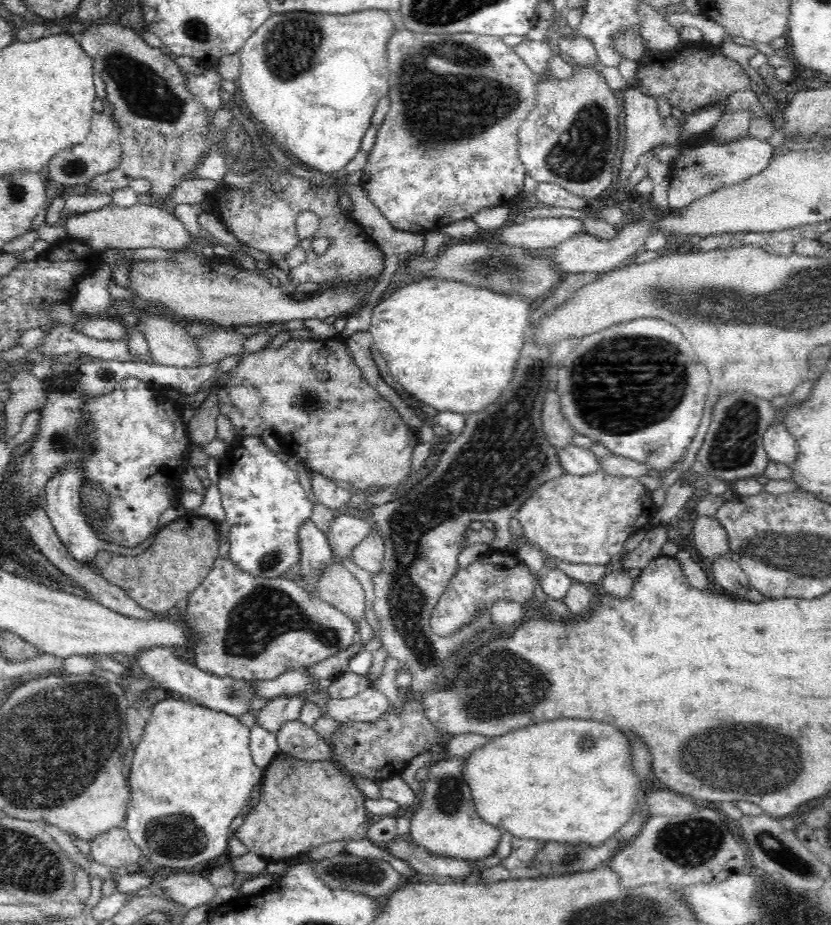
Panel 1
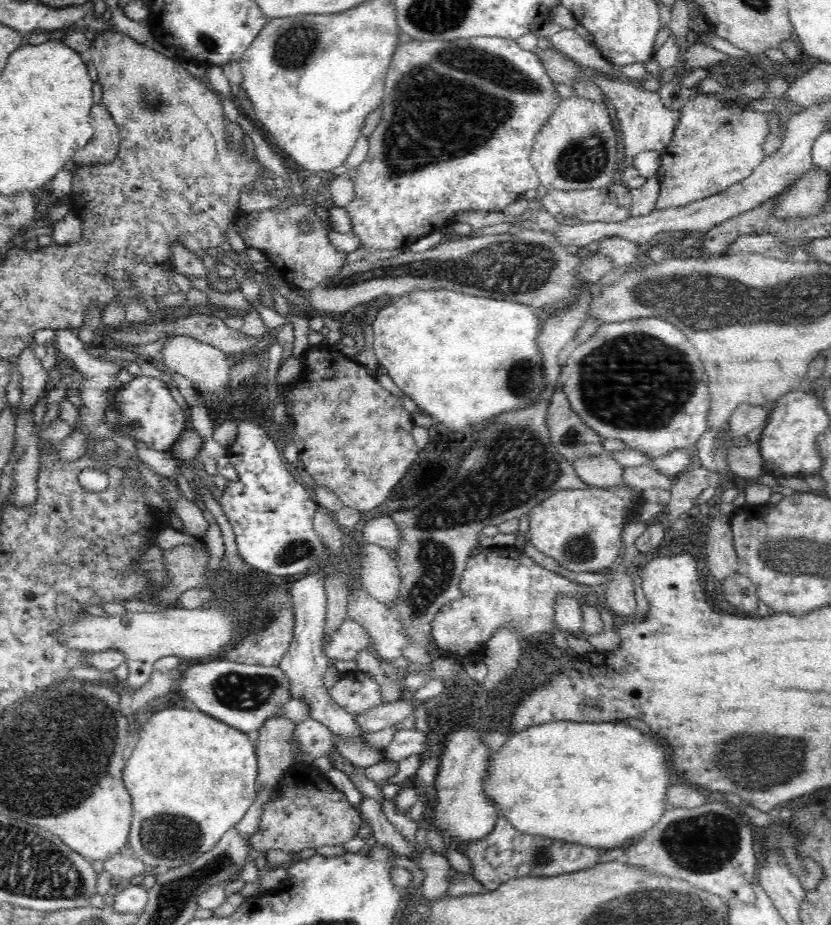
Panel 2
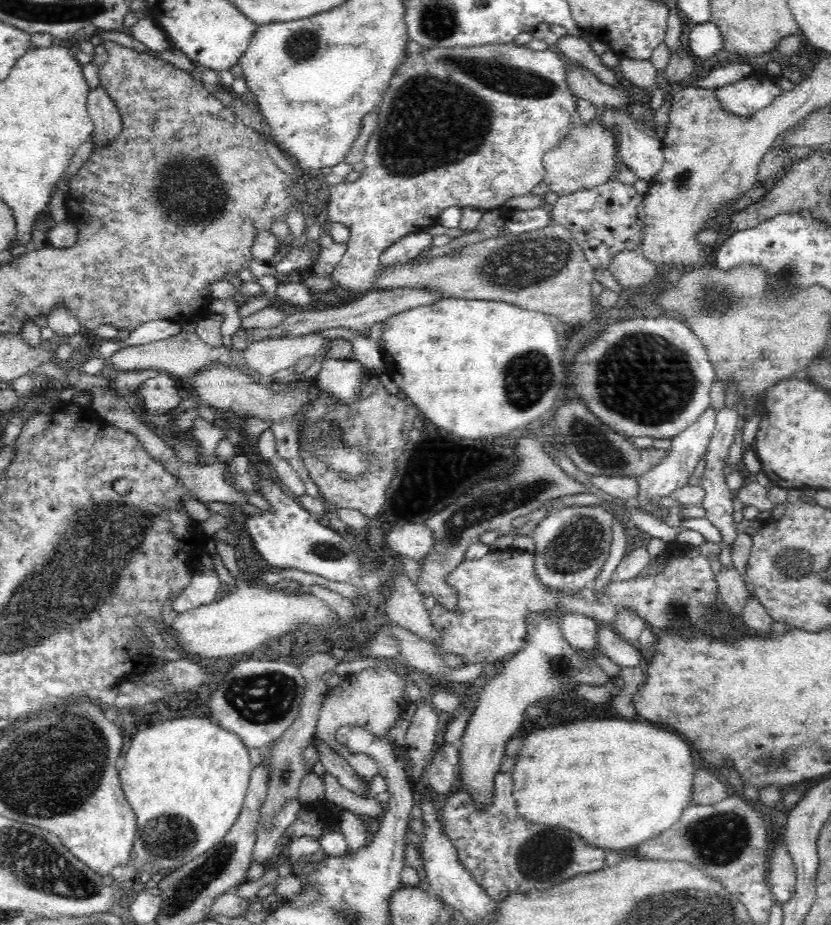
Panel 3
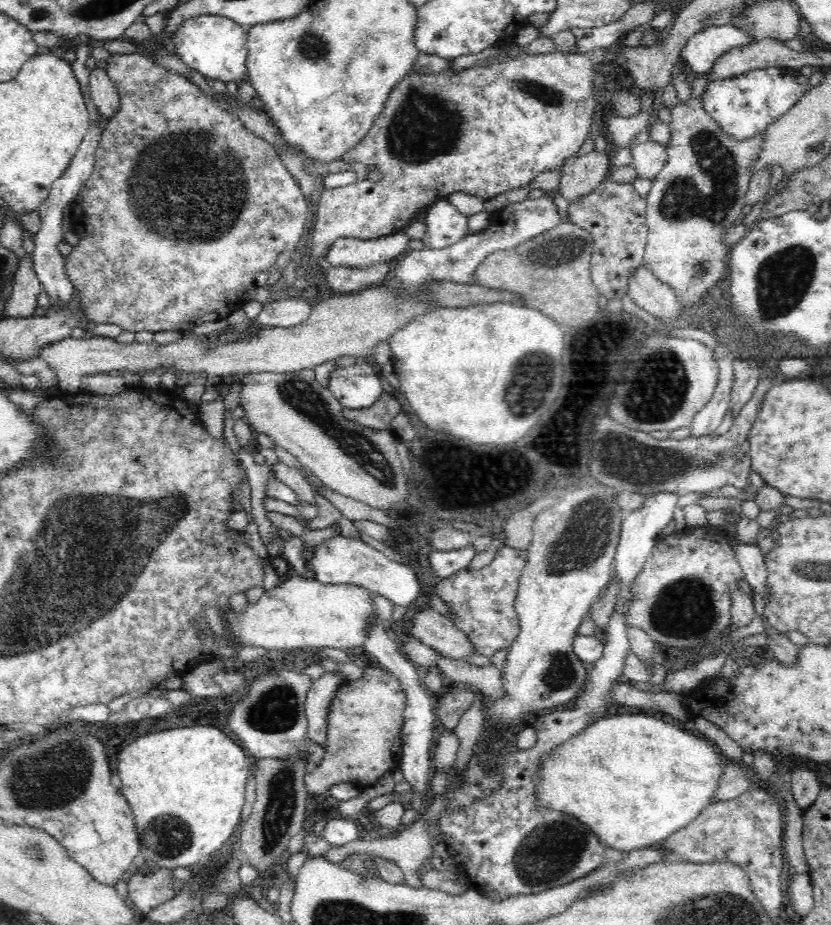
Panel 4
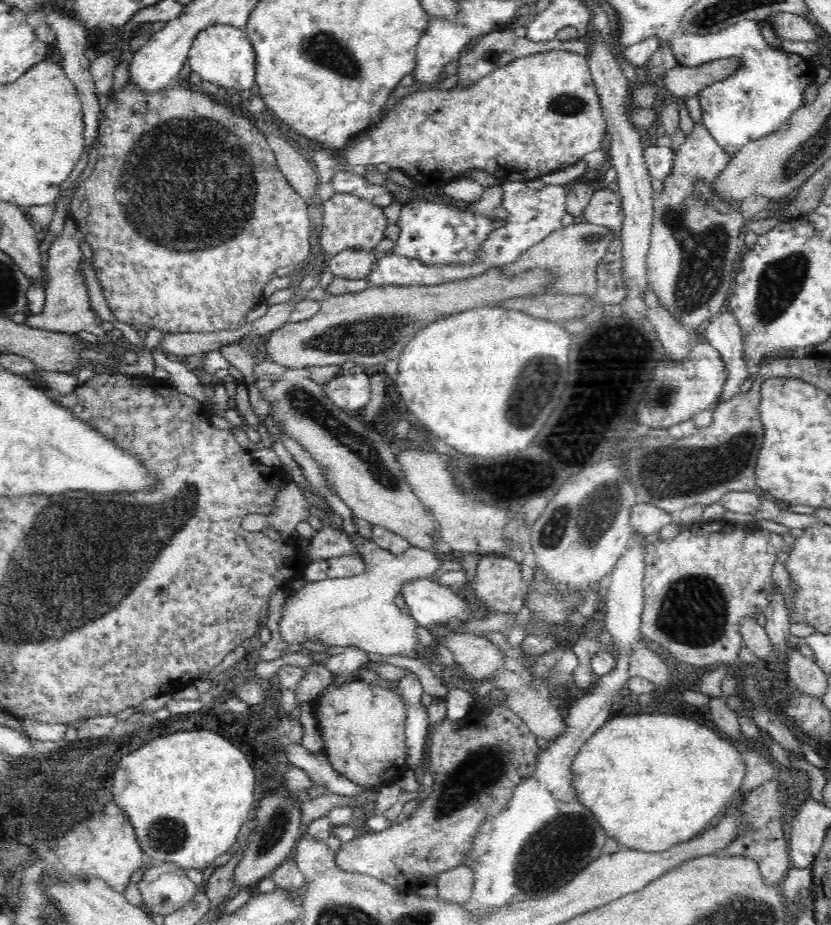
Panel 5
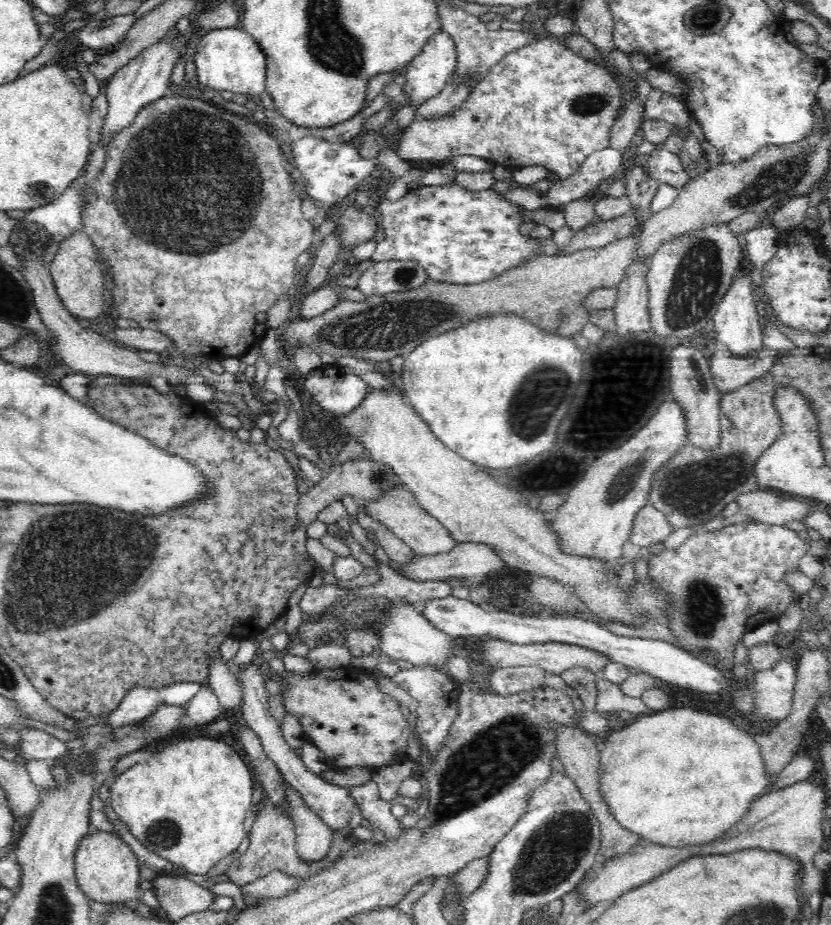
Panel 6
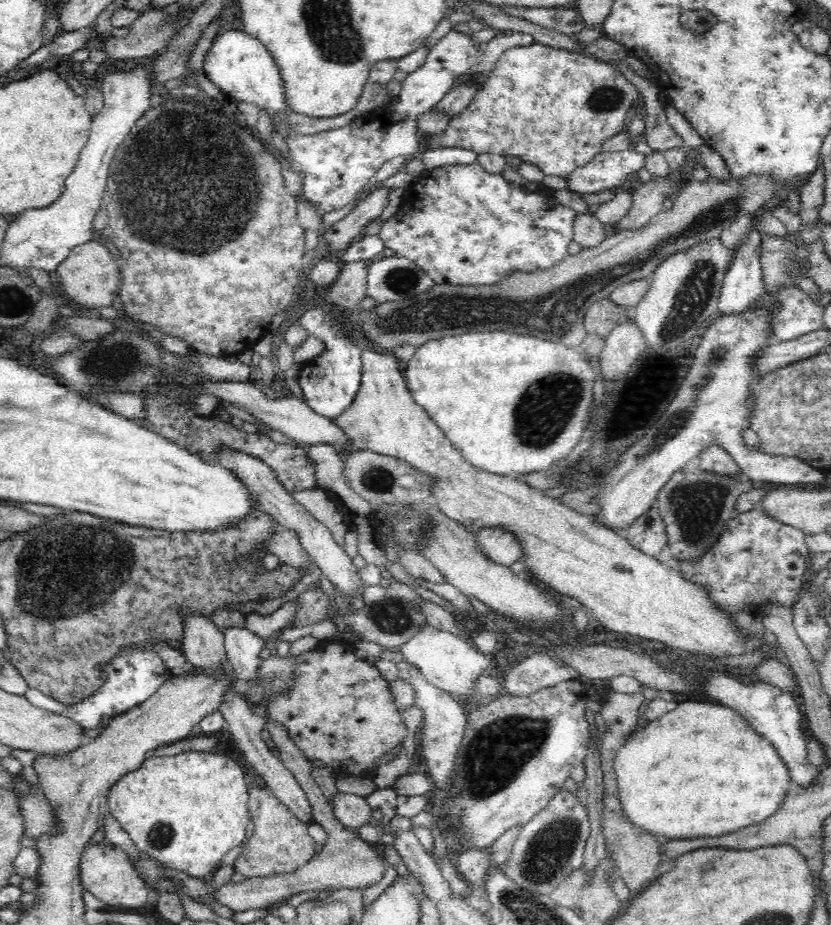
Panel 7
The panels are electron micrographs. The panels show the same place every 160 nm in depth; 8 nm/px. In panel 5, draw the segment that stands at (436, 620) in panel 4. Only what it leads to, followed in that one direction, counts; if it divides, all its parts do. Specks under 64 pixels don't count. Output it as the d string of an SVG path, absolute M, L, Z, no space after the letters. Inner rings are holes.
M452 632L444 636L447 638L444 646L454 653L456 664L463 666L474 683L480 683L492 672L505 668L505 655L487 637L472 633L450 634Z

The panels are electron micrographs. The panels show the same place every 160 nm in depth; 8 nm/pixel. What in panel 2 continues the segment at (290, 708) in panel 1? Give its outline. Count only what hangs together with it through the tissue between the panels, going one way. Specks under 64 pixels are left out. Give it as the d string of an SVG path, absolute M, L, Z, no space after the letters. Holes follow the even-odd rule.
M285 715L275 716L263 725L259 731L260 737L255 744L258 762L258 777L256 777L256 792L262 790L262 786L276 789L280 780L287 776L287 772L294 768L290 743L295 734L296 725L286 719Z

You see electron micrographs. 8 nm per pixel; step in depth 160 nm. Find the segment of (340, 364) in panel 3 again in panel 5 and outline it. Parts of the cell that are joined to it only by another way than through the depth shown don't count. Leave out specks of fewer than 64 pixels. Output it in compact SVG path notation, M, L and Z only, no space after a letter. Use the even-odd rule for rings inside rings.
M362 368L344 369L330 382L321 385L326 396L340 409L348 409L358 414L370 400L370 376Z

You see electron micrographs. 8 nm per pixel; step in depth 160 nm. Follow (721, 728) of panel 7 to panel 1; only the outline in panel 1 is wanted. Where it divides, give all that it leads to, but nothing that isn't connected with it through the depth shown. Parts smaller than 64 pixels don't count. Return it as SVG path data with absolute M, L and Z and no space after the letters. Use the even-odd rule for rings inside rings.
M560 718L540 722L493 737L473 751L463 769L478 815L490 826L510 832L518 838L548 842L583 842L598 846L619 830L638 812L645 815L640 777L632 771L632 748L616 726L606 722L588 722Z

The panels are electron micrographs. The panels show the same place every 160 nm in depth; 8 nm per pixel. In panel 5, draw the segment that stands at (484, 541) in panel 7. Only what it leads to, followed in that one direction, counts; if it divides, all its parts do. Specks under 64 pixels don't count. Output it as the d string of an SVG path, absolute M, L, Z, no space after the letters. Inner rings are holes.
M358 534L350 538L352 543L367 555L368 564L365 571L358 576L345 579L324 579L310 582L303 578L304 574L299 573L298 578L304 581L302 590L290 592L283 604L283 613L279 623L281 639L289 644L303 644L315 647L313 642L318 642L319 648L331 646L356 646L364 651L374 652L380 656L398 656L399 654L410 654L419 646L420 638L416 632L416 619L412 618L406 608L400 608L394 603L394 597L400 593L400 588L406 582L418 580L418 578L432 578L438 568L442 566L444 557L440 557L435 550L424 550L418 547L410 547L402 554L392 554L382 550L375 542L370 541Z

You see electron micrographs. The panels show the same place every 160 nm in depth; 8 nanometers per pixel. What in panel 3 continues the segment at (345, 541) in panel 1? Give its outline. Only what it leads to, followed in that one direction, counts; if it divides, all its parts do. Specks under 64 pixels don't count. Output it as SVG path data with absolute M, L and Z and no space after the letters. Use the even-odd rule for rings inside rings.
M396 523L385 535L385 542L402 557L422 561L434 548L434 533L430 532L426 525L400 526Z

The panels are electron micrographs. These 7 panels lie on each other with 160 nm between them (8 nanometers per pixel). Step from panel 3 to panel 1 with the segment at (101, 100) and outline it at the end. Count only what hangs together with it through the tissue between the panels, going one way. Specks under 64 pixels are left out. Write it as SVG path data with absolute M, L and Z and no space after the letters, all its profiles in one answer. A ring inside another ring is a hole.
M94 111L91 120L91 129L82 144L70 147L62 152L58 152L48 168L46 168L47 178L53 184L63 184L64 186L76 186L76 184L86 184L92 181L99 174L106 174L114 170L121 161L122 156L121 141L119 140L119 129L114 124L112 117L104 111Z

